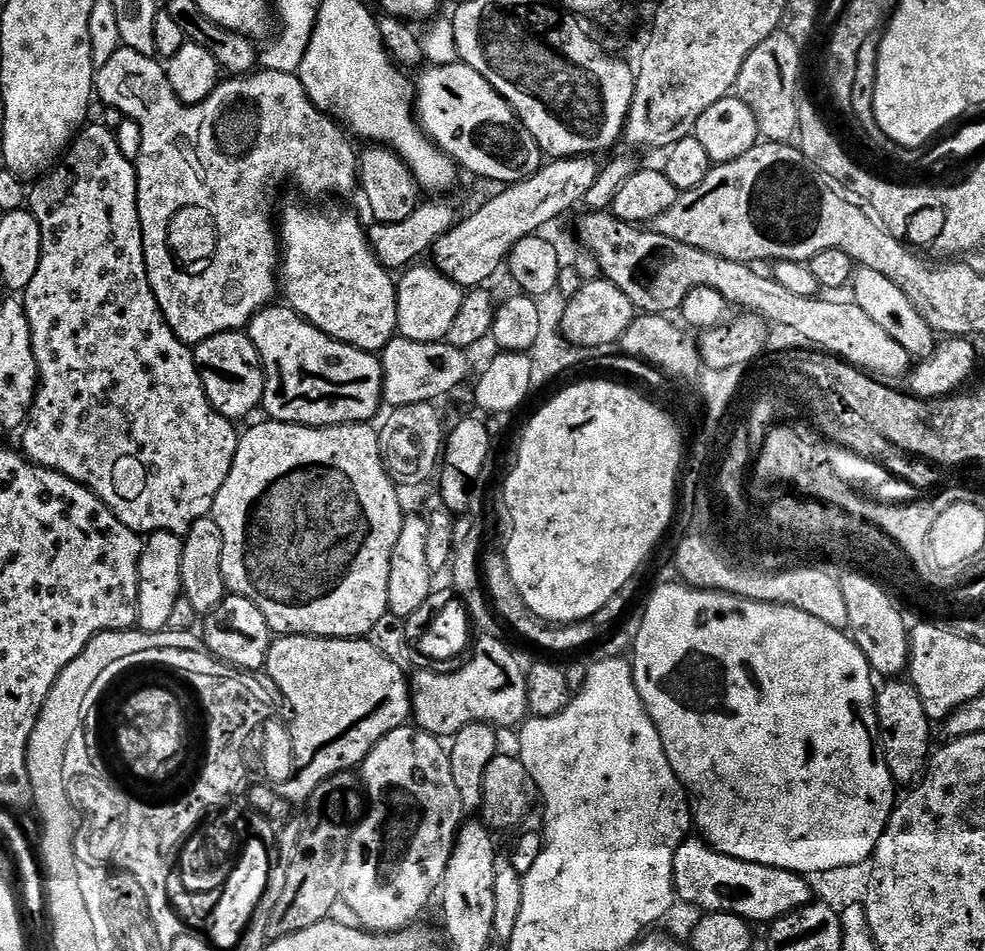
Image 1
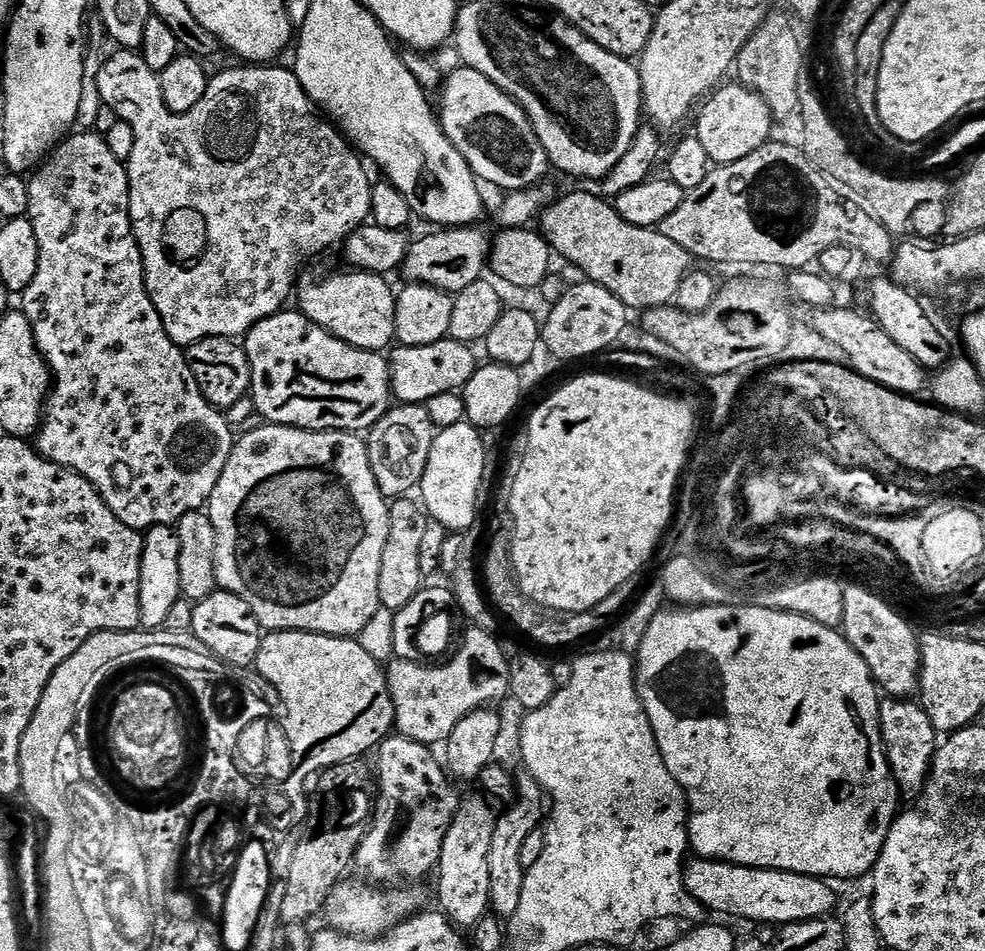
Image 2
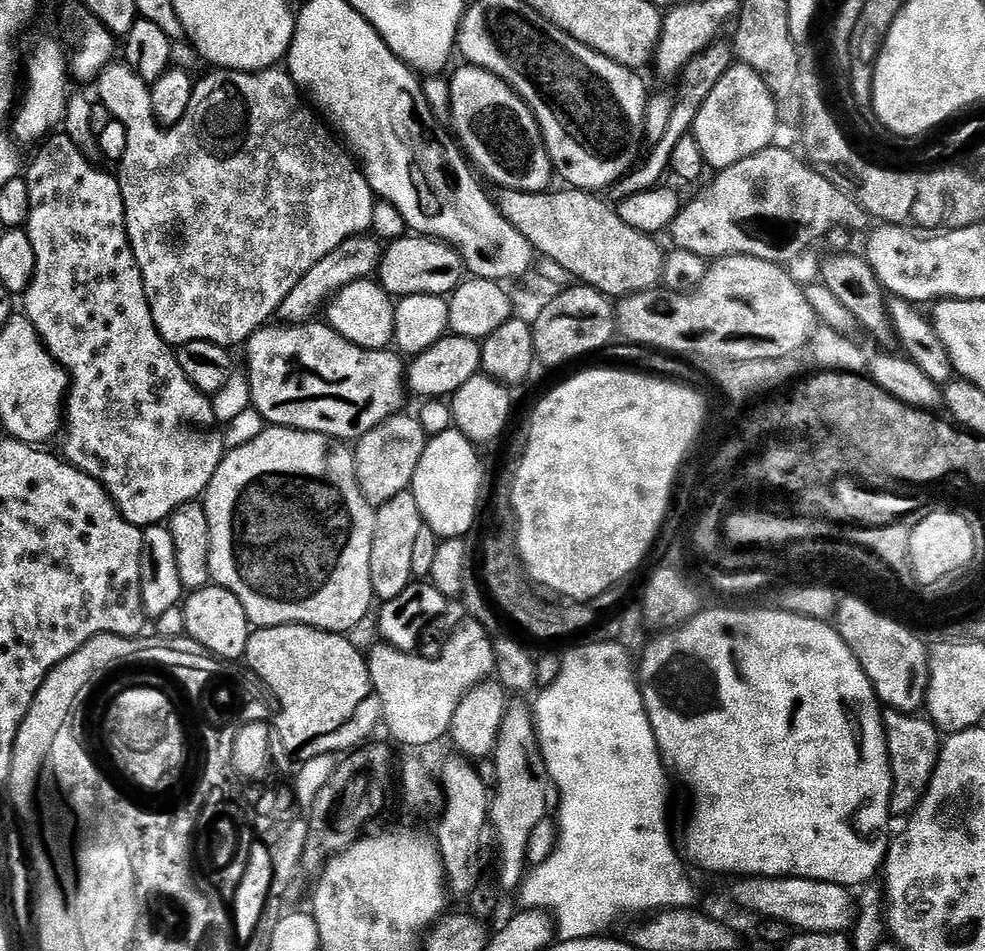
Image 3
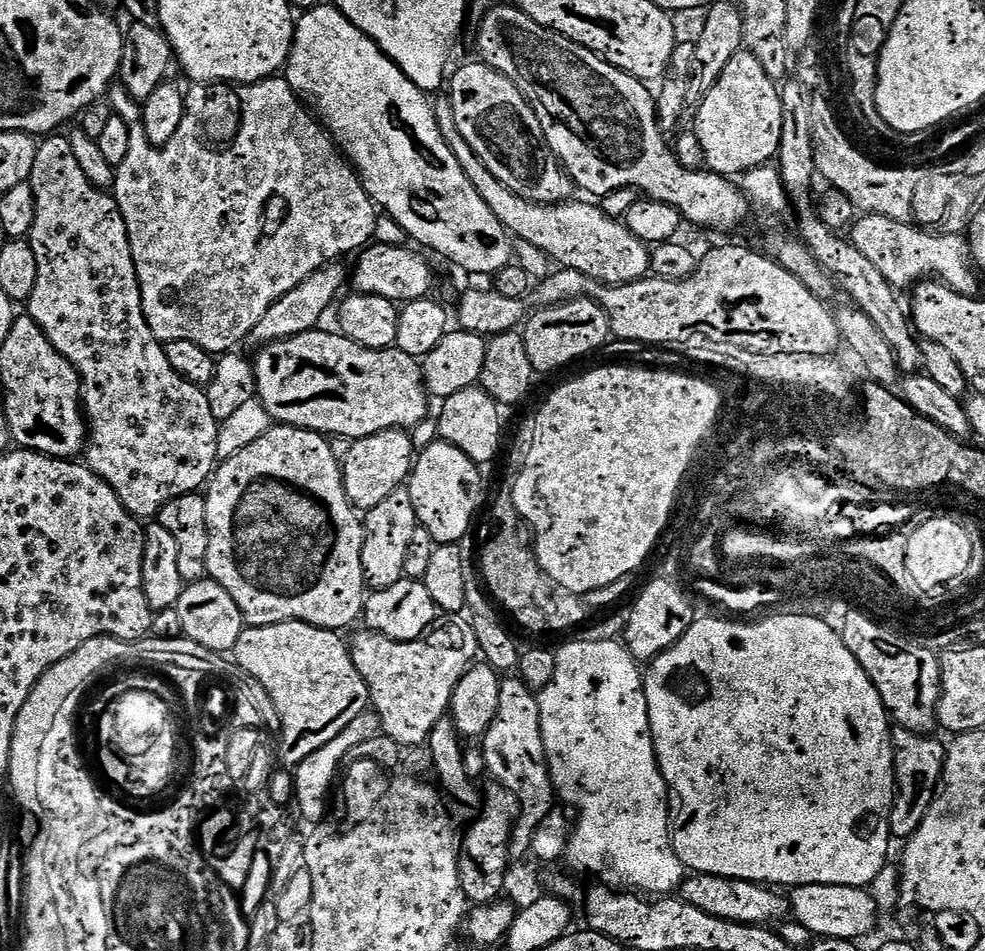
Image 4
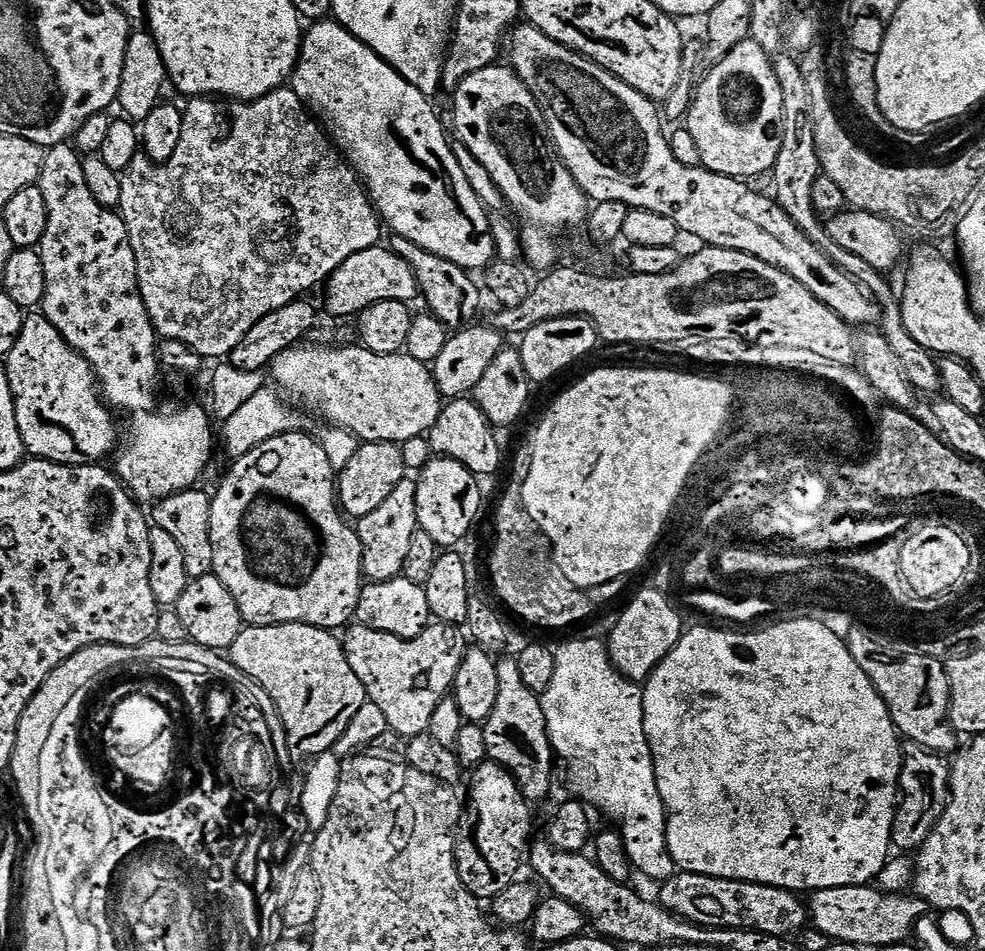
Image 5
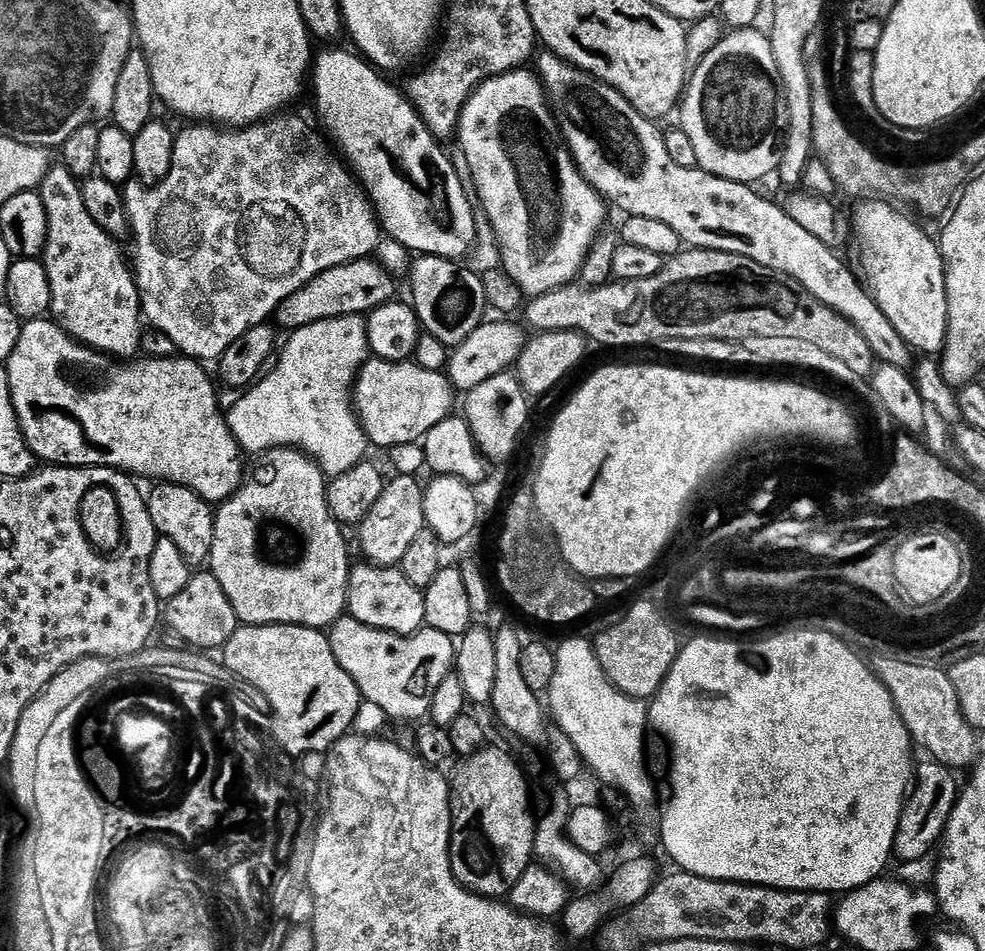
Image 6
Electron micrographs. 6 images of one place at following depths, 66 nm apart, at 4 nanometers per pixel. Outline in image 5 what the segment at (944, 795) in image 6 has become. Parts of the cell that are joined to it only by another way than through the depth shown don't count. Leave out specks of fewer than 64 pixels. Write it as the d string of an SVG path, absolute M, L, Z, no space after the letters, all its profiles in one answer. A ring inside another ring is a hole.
M912 750L904 756L904 764L900 768L900 791L902 793L892 827L892 843L897 849L912 848L918 850L930 838L934 826L942 818L942 814L948 805L948 797L952 791L952 770L949 761L943 755L927 750Z

